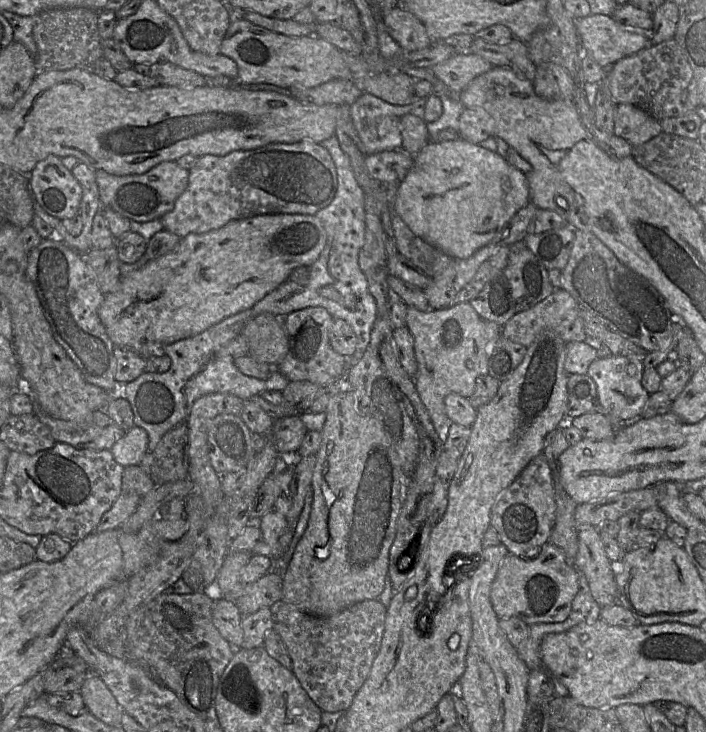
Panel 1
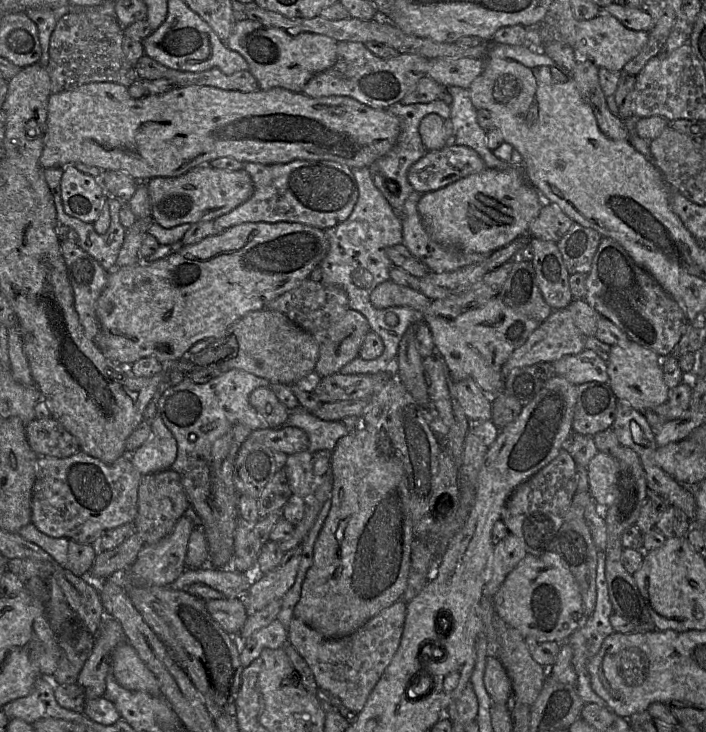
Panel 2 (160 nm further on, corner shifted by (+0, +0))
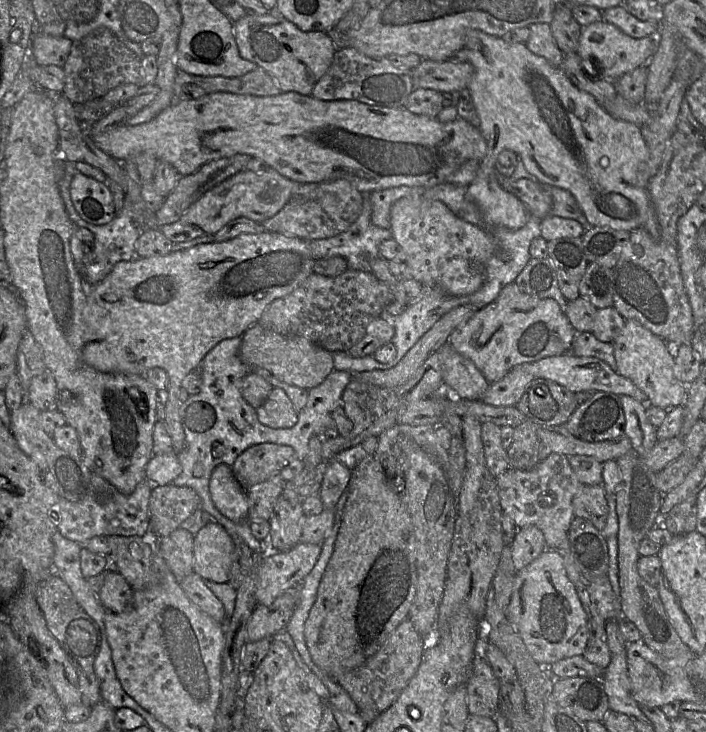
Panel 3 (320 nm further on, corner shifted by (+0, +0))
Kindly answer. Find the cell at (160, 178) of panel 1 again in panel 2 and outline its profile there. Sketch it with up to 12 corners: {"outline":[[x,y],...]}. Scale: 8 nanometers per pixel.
{"outline":[[208,165],[145,184],[164,228],[214,221],[254,192]]}

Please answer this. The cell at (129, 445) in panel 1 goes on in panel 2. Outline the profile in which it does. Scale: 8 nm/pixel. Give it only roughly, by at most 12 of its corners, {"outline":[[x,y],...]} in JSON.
{"outline":[[160,417],[127,453],[141,475],[171,469],[176,440]]}

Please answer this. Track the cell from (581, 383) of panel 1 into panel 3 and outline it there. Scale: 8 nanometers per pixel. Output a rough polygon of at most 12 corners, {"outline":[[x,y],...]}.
{"outline":[[596,392],[564,426],[601,442],[623,436],[620,396]]}

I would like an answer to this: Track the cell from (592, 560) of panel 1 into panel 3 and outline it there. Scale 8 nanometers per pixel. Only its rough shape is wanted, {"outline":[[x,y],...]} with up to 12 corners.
{"outline":[[602,484],[583,485],[575,517],[603,530],[608,500]]}

